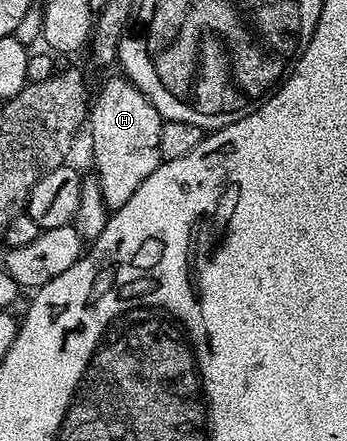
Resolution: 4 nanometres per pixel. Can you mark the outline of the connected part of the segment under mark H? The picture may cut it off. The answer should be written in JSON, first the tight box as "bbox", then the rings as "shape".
{"bbox":[89,75,163,211],"shape":[[[122,75],[111,77],[93,97],[93,104],[89,112],[89,129],[91,127],[91,149],[95,152],[95,165],[99,168],[97,180],[103,191],[103,198],[108,210],[114,211],[125,207],[141,183],[157,171],[161,163],[161,150],[163,147],[163,116],[153,107],[153,103],[128,79]]]}

